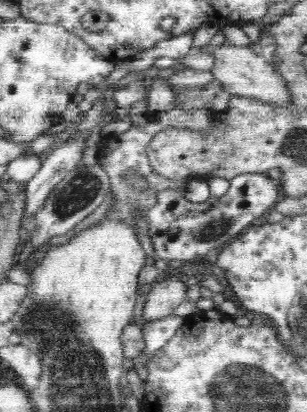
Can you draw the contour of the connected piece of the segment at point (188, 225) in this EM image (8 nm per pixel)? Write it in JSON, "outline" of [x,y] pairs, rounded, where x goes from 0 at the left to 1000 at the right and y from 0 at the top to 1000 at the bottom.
{"outline":[[[870,420],[765,425],[749,434],[749,459],[723,478],[674,483],[658,493],[606,488],[586,478],[586,459],[541,459],[495,473],[492,507],[476,512],[482,570],[489,570],[508,629],[642,636],[704,600],[762,585],[827,532],[853,527],[879,502],[919,481],[909,442]]]}

